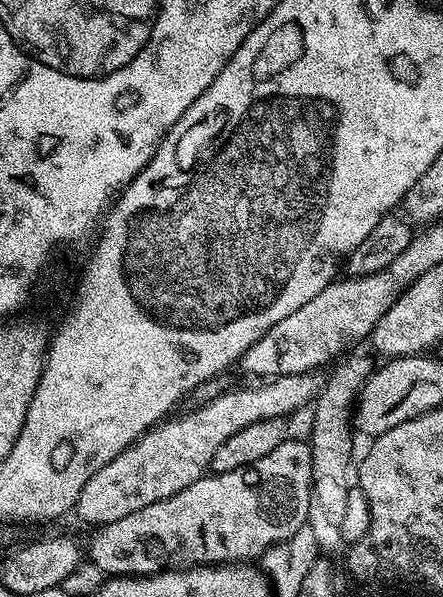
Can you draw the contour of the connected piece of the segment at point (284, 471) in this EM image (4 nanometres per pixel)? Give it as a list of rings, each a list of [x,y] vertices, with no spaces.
[[[286,440],[283,444],[279,444],[279,448],[272,450],[271,456],[263,456],[263,460],[255,460],[255,464],[235,468],[235,472],[210,473],[206,477],[195,480],[195,484],[183,488],[183,492],[175,492],[175,496],[167,500],[159,500],[159,504],[147,504],[147,508],[139,508],[139,512],[131,512],[131,516],[123,516],[123,520],[115,520],[111,524],[100,527],[94,533],[97,535],[94,536],[93,543],[87,546],[88,561],[97,565],[105,576],[148,576],[174,568],[188,568],[194,564],[245,564],[270,553],[278,544],[298,537],[306,529],[309,521],[309,491],[313,488],[313,451],[308,441],[293,441]]]

